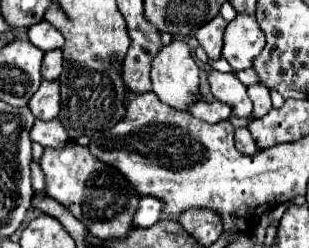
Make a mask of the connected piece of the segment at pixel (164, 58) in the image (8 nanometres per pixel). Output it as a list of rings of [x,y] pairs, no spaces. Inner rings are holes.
[[[172,41],[152,61],[152,91],[176,111],[188,111],[198,97],[198,67],[186,43]]]

